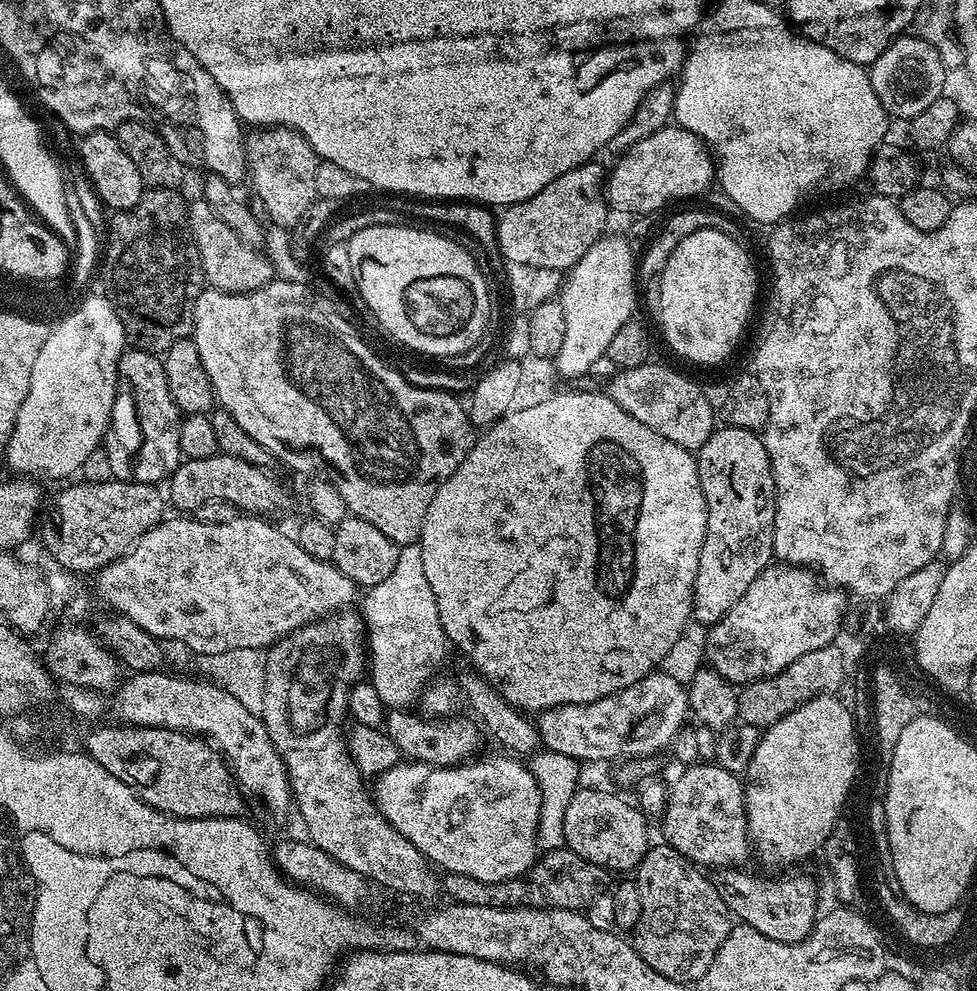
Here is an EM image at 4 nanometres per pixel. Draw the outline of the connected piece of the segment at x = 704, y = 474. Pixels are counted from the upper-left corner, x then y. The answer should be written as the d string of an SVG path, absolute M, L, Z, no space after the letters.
M717 427L700 451L695 453L695 457L702 494L708 507L708 529L702 542L702 554L698 558L698 574L694 578L692 614L695 623L711 626L728 613L734 602L744 597L746 590L750 590L750 582L754 582L754 578L758 578L758 574L762 574L762 570L773 563L772 535L776 513L776 483L763 439L748 429Z

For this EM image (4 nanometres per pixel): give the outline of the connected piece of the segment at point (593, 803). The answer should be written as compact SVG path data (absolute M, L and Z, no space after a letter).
M584 786L578 789L566 808L563 818L565 845L579 857L609 872L626 874L639 867L651 848L648 823L647 815L637 805L631 805L612 792Z

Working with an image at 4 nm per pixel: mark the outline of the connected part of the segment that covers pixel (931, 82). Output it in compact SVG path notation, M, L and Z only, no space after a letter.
M900 38L890 44L867 69L870 82L874 86L874 94L878 94L884 111L889 117L896 119L897 116L904 122L912 121L918 114L922 114L922 110L926 110L926 106L930 106L945 95L944 75L946 75L944 62L931 39L908 39Z

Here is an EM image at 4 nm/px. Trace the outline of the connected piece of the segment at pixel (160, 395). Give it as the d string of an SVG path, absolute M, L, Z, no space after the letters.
M127 349L120 357L121 377L132 392L136 404L136 418L140 428L140 444L136 452L123 452L118 444L107 449L111 472L115 479L130 480L133 483L153 484L160 481L164 470L175 472L182 462L181 426L182 413L170 394L163 359L153 352L140 349Z

